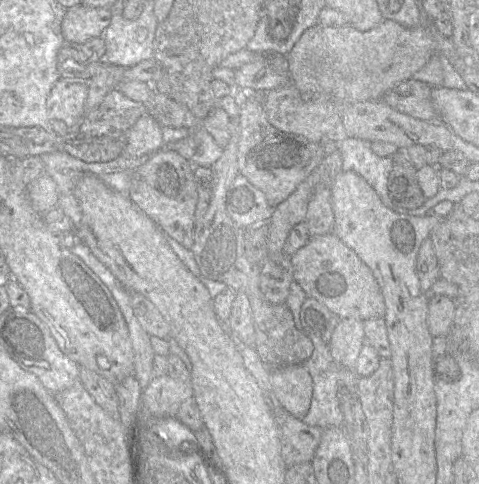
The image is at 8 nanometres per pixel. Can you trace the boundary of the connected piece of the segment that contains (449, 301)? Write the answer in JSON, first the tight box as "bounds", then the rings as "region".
{"bounds":[427,295,456,337],"region":[[[430,295],[427,325],[433,337],[448,337],[456,310],[456,300],[444,295]]]}

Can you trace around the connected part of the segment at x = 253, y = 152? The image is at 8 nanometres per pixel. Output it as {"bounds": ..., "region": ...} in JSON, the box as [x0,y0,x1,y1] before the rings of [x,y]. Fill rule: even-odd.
{"bounds":[239,94,325,208],"region":[[[249,94],[249,98],[239,108],[239,173],[261,190],[268,203],[275,208],[317,168],[325,157],[324,147],[302,136],[285,133],[273,127],[267,120],[263,103]]]}

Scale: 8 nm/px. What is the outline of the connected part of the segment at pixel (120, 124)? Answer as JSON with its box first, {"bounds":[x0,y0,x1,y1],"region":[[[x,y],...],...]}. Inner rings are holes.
{"bounds":[99,87,147,131],"region":[[[118,87],[107,93],[99,108],[101,119],[119,131],[127,131],[147,112],[145,104],[126,97]]]}

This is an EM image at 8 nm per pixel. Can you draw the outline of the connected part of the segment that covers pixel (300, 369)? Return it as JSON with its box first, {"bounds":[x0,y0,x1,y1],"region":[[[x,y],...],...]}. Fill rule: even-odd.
{"bounds":[270,365,313,420],"region":[[[291,365],[270,371],[273,391],[281,406],[302,420],[309,411],[313,381],[302,365]]]}

